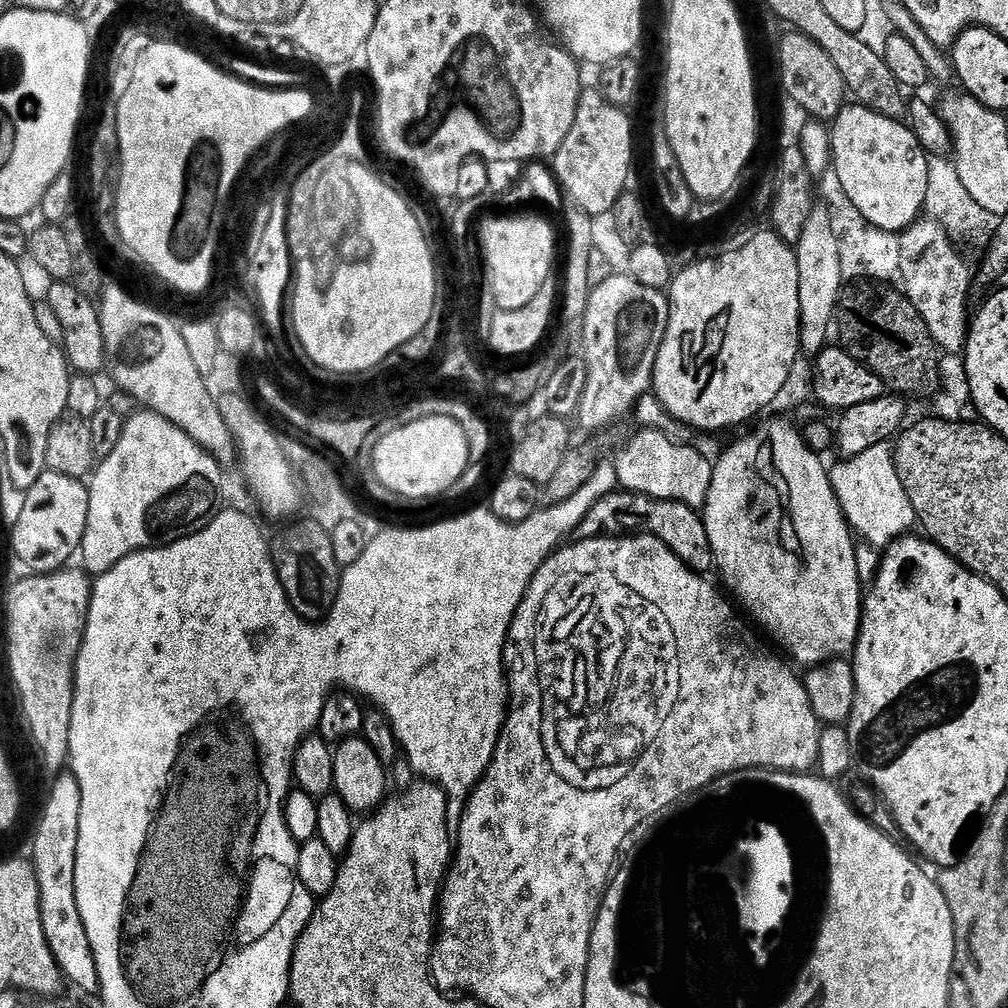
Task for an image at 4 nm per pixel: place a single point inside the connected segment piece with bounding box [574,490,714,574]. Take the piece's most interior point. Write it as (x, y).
(681, 528)

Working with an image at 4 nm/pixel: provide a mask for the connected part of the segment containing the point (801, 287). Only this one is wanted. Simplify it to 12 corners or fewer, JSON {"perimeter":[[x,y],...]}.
{"perimeter":[[814,210],[794,246],[800,347],[812,358],[846,279],[842,240]]}

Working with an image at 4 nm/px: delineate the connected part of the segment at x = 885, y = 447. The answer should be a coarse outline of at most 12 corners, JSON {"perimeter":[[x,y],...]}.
{"perimeter":[[888,442],[830,472],[849,528],[883,550],[918,524]]}

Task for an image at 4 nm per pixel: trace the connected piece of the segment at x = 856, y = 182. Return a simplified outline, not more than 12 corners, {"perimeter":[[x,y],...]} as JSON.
{"perimeter":[[853,103],[830,164],[859,219],[921,219],[929,153],[907,123]]}

